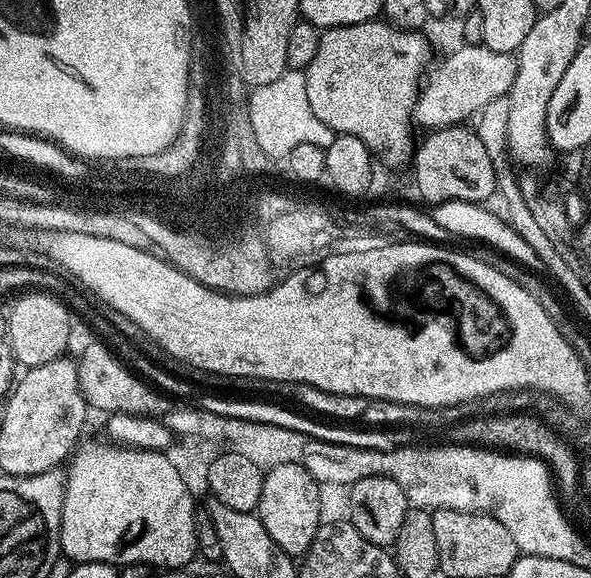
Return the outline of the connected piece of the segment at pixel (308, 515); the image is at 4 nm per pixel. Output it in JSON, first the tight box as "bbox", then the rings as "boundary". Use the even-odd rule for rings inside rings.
{"bbox":[256,464,321,557],"boundary":[[[303,464],[277,465],[264,472],[263,493],[259,493],[256,515],[263,521],[263,529],[283,549],[283,553],[303,557],[315,541],[315,533],[321,528],[321,491]]]}

